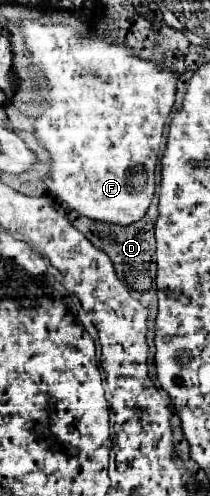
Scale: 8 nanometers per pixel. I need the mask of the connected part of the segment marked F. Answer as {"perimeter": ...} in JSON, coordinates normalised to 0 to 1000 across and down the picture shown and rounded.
{"perimeter":[[[267,50],[267,54],[210,54],[181,58],[181,67],[162,67],[162,83],[143,83],[143,99],[152,107],[152,127],[162,135],[210,143],[210,155],[229,163],[229,204],[248,208],[248,216],[229,216],[200,232],[181,232],[181,280],[200,284],[200,292],[248,308],[248,341],[238,349],[210,357],[219,373],[295,397],[295,405],[314,405],[343,421],[362,421],[371,429],[429,438],[429,442],[467,442],[467,446],[505,446],[505,450],[562,450],[562,454],[619,454],[638,446],[657,446],[667,438],[686,438],[724,393],[733,393],[733,341],[752,329],[752,313],[762,313],[762,288],[771,288],[771,268],[781,268],[781,252],[819,232],[819,216],[829,216],[829,188],[838,188],[838,151],[762,131],[733,131],[714,123],[676,123],[648,111],[629,111],[600,95],[505,83],[505,79],[467,79],[467,83],[429,83],[429,79],[371,79],[371,67],[352,58]]]}

